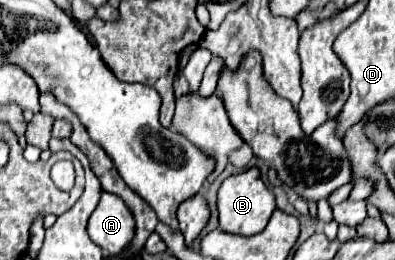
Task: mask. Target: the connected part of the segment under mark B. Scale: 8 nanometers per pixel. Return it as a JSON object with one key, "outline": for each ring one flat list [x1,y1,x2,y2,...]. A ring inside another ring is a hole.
{"outline":[[249,168,241,174,233,174,223,180,217,192,217,208,219,208,219,228,237,236,251,236,265,228,271,212,275,210,275,196,265,188,259,178,257,168]]}

